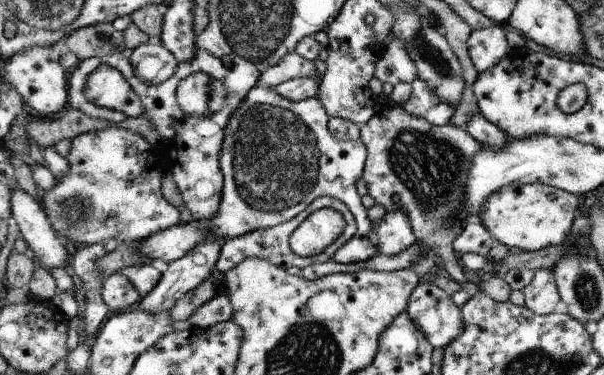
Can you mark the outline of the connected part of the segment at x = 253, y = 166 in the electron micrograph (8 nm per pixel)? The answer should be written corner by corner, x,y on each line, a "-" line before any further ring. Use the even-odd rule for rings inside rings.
256,87
250,90
236,112
230,116
224,130
221,148
221,170
224,176
221,208
216,216
208,222
179,222
166,230
162,230
141,240
141,253
154,260
163,260
166,264
176,262
190,254
203,239
216,240
224,244
226,240
244,236
260,228
270,228
285,222
293,221
300,212
306,210
314,200
320,197
332,197
340,200
352,212
356,220
356,234
334,254
332,261
340,264
358,263
372,258
378,253
373,239
373,221
369,218
366,207
360,202
360,194
356,192
356,182
362,178
368,151
362,141
336,140
329,129
330,116
317,97
310,97
298,102
290,102
273,88

